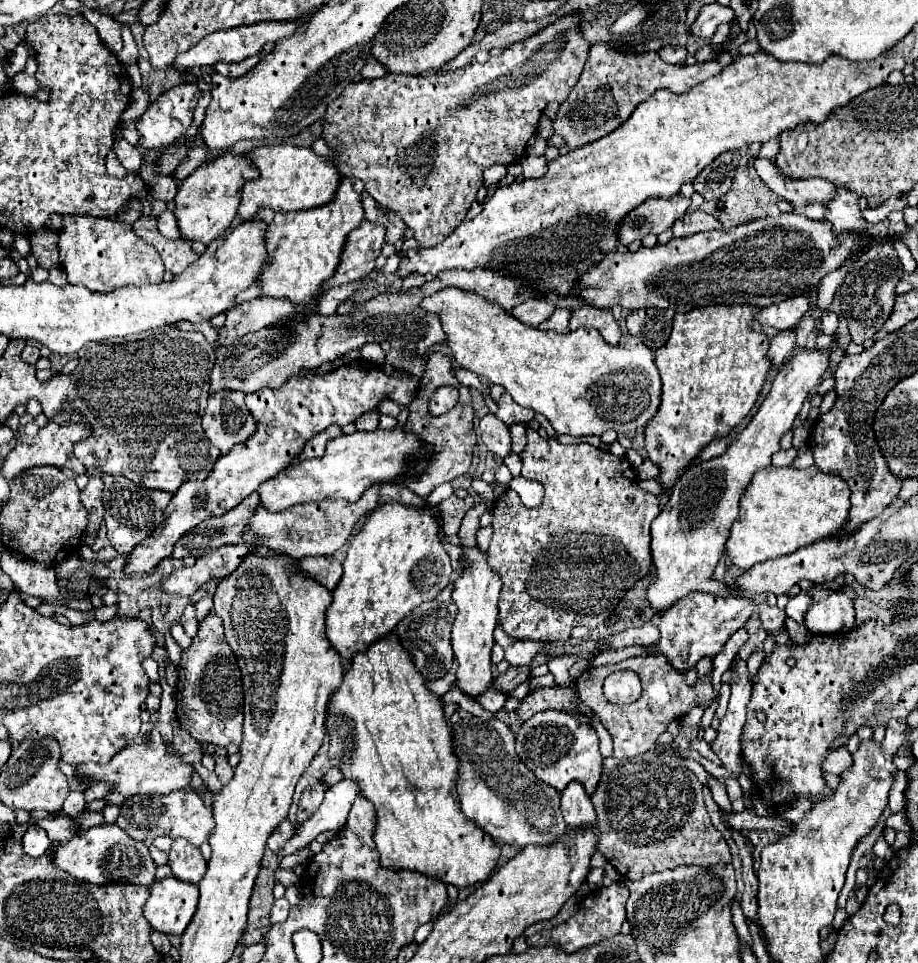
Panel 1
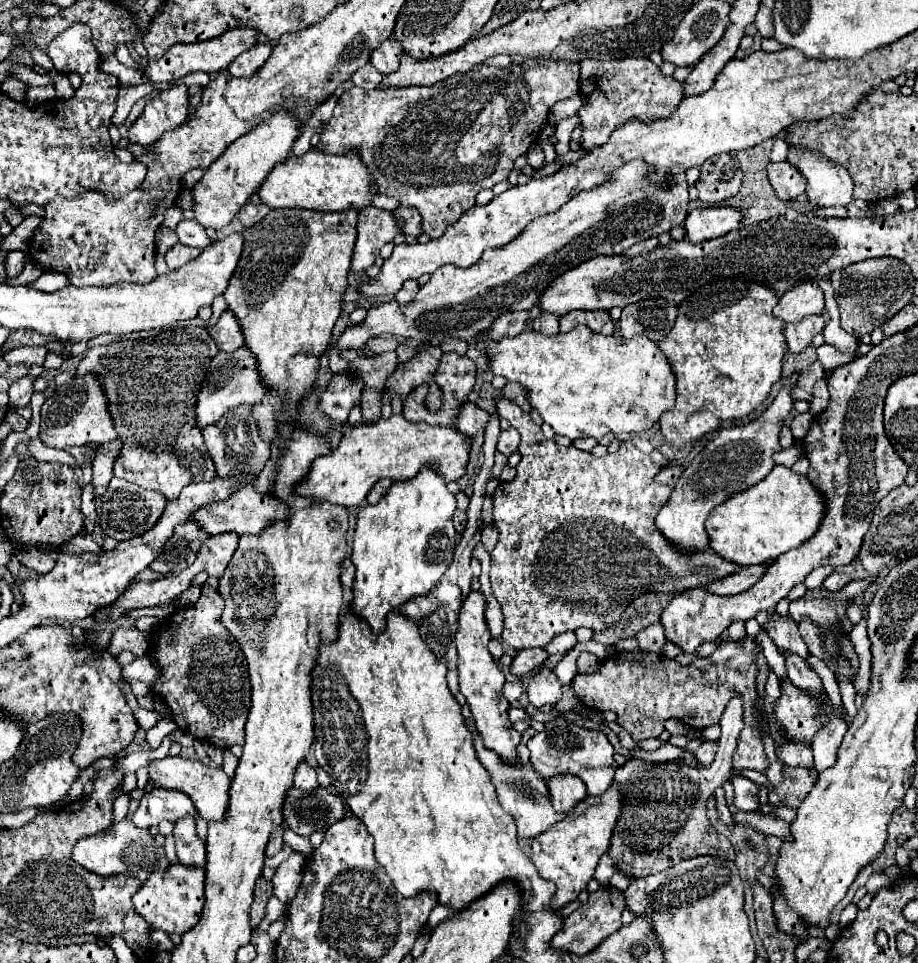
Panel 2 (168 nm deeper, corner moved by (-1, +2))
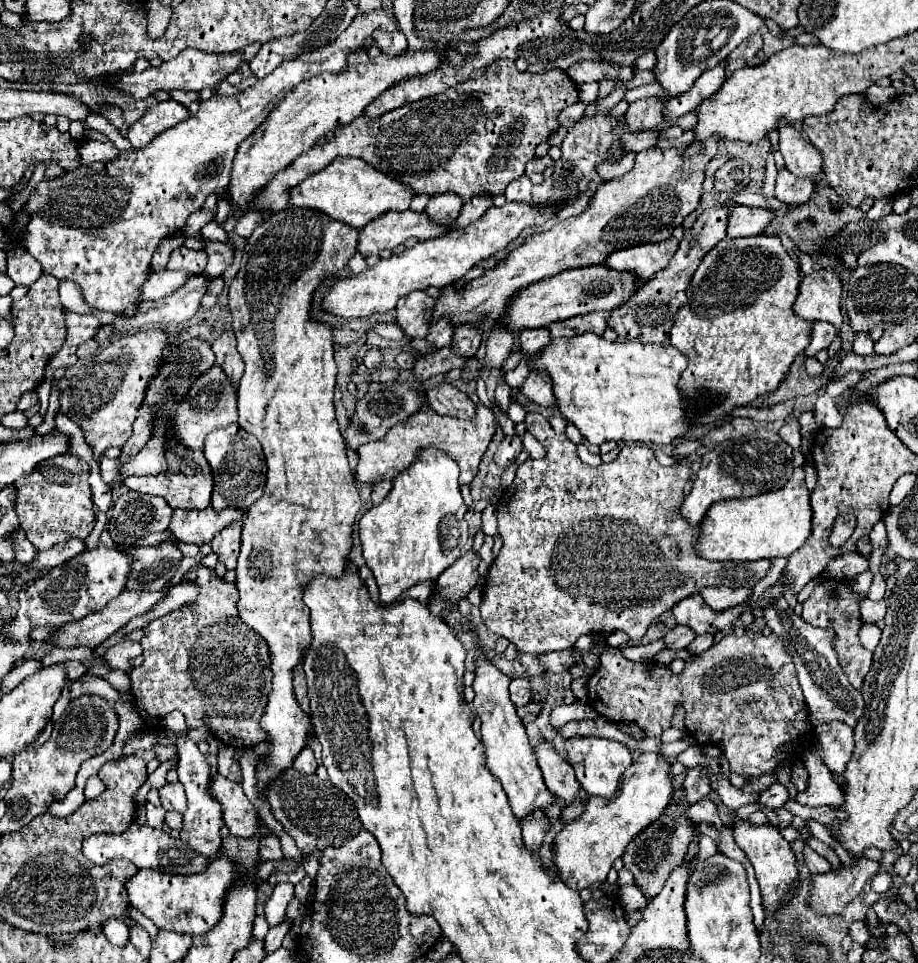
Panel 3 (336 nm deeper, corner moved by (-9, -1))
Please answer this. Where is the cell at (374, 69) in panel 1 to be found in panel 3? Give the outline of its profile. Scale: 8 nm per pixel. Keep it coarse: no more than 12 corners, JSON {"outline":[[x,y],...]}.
{"outline":[[375,29],[375,41],[387,55],[407,49],[399,29],[391,33]]}

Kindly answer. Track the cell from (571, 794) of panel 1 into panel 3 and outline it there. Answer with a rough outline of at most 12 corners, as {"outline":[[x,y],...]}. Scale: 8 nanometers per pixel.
{"outline":[[549,741],[533,753],[547,789],[573,801],[581,787],[571,765]]}

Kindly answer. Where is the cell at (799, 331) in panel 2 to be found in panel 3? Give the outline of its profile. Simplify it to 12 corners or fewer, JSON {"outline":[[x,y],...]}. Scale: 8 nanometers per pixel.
{"outline":[[815,321],[807,357],[829,347],[837,331],[833,325]]}

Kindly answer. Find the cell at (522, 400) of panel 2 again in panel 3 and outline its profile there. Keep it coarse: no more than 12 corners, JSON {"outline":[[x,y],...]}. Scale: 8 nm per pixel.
{"outline":[[531,371],[521,393],[537,405],[555,405],[551,377]]}

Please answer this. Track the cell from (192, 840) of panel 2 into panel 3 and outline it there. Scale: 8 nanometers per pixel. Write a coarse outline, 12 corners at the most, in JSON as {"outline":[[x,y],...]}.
{"outline":[[177,737],[177,773],[187,791],[181,841],[215,859],[223,809],[211,795],[211,765]]}

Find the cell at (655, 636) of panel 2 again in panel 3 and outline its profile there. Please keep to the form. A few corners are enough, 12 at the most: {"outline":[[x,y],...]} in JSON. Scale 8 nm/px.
{"outline":[[677,625],[665,635],[669,649],[685,649],[695,631]]}

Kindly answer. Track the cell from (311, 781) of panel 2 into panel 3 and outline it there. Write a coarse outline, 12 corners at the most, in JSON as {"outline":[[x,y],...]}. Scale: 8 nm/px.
{"outline":[[309,747],[301,749],[293,763],[301,773],[315,773],[317,761]]}

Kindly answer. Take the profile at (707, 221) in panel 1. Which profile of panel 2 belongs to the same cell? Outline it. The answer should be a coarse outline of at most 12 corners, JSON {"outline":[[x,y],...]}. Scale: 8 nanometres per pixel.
{"outline":[[729,206],[691,210],[687,240],[703,242],[737,230],[741,210]]}

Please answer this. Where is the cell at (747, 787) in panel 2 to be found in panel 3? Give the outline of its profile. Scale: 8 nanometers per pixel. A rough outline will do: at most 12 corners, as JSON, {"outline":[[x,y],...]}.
{"outline":[[779,781],[759,793],[759,803],[779,809],[789,801],[789,791]]}

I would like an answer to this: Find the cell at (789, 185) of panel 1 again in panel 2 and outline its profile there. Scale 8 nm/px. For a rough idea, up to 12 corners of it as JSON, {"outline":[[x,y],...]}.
{"outline":[[769,162],[769,182],[781,200],[805,192],[791,162]]}

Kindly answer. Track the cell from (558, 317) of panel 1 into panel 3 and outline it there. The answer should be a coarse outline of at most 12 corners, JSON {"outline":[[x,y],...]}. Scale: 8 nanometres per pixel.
{"outline":[[523,329],[519,349],[525,355],[551,343],[549,329]]}

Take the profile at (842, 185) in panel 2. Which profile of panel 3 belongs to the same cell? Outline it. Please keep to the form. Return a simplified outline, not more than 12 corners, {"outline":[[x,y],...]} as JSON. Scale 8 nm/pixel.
{"outline":[[779,121],[779,151],[797,177],[823,171],[823,157],[787,121]]}

